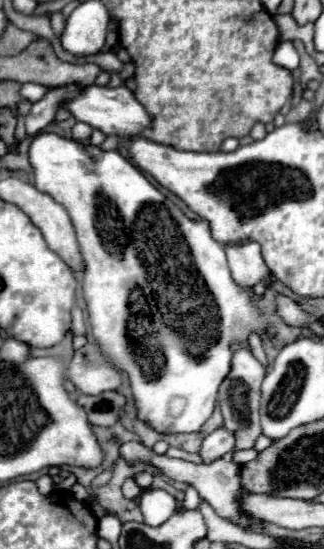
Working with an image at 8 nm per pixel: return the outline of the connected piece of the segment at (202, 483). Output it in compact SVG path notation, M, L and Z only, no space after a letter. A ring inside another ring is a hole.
M127 442L127 444L123 444L121 446L121 456L125 460L129 460L129 462L145 460L145 462L157 466L167 478L179 480L179 482L187 482L189 486L193 486L199 492L199 496L203 500L207 500L213 506L213 510L217 512L217 516L221 516L227 522L233 522L233 524L237 524L241 528L251 528L251 526L261 526L263 524L263 520L249 516L241 508L241 500L239 500L239 492L241 492L241 466L235 464L233 460L221 458L221 460L215 460L213 464L193 464L193 462L187 462L187 460L171 460L165 454L163 456L153 454L151 448L147 448L147 446L139 444L139 442Z

